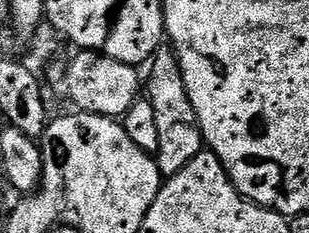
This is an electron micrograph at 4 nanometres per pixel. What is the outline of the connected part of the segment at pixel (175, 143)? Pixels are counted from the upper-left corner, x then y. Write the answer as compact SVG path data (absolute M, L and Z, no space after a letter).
M164 43L159 46L149 62L151 70L145 73L145 99L153 103L153 112L157 115L157 151L154 159L159 165L159 172L164 178L177 175L181 167L193 163L199 153L204 152L203 132L197 119L197 111L193 111L193 103L189 99L189 91L185 91L185 75L181 75L179 60L174 48Z

